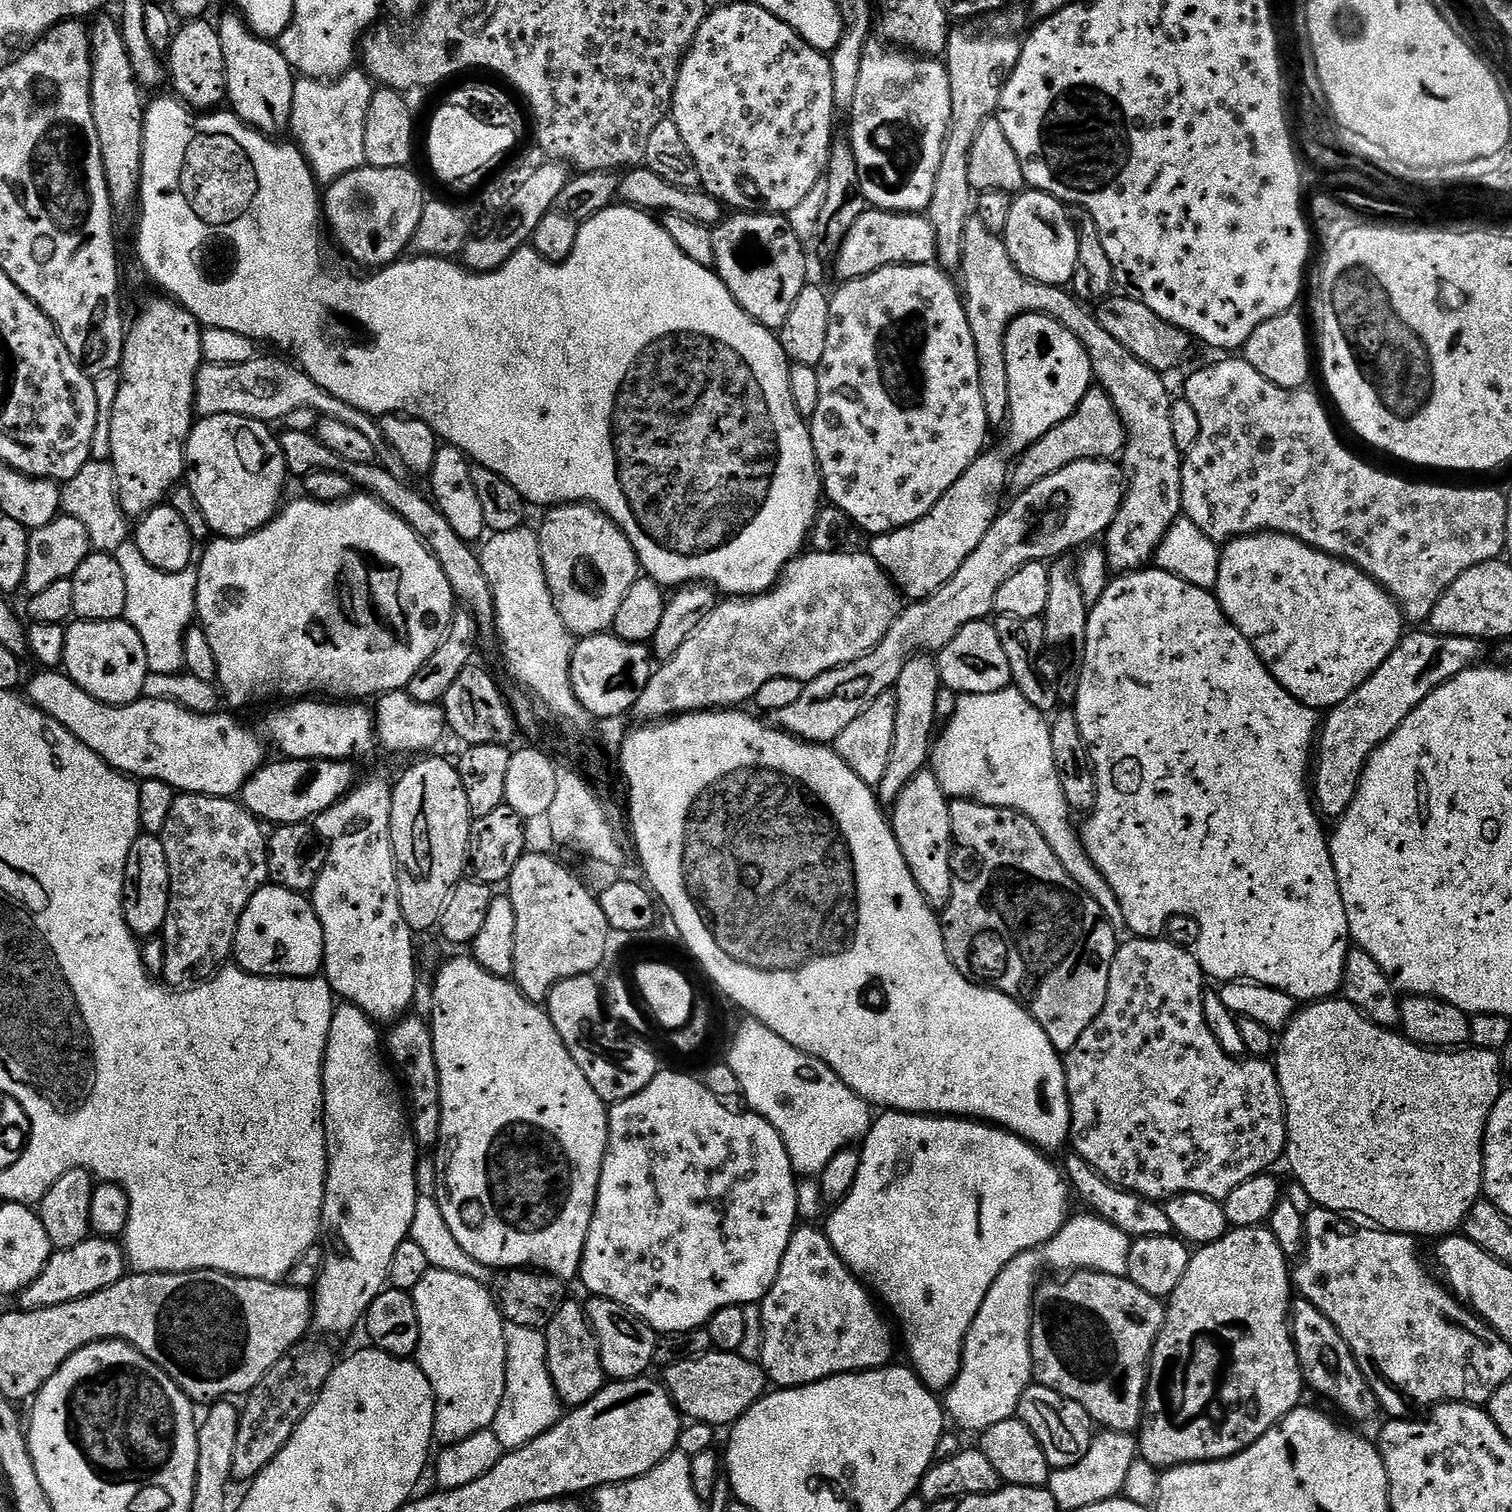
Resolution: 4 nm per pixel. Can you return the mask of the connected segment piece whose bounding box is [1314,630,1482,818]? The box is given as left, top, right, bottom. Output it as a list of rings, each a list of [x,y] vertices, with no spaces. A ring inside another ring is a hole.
[[[1431,630],[1412,631],[1401,639],[1399,646],[1390,654],[1390,658],[1386,658],[1386,662],[1382,662],[1379,670],[1360,689],[1354,694],[1350,694],[1350,698],[1337,704],[1323,717],[1322,727],[1318,733],[1318,747],[1314,752],[1314,800],[1319,811],[1325,817],[1339,818],[1344,815],[1350,802],[1354,800],[1354,794],[1360,785],[1360,775],[1364,772],[1364,766],[1371,758],[1372,751],[1382,742],[1386,742],[1386,738],[1390,738],[1390,734],[1394,734],[1394,730],[1398,730],[1398,726],[1402,726],[1404,719],[1435,688],[1454,679],[1479,661],[1476,660],[1479,658],[1480,648],[1482,648],[1479,640],[1458,638],[1457,636],[1438,636]]]

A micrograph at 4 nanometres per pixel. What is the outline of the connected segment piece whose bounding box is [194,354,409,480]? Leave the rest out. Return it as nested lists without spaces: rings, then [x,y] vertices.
[[[257,354],[241,364],[201,364],[196,372],[195,415],[213,416],[214,414],[238,414],[246,418],[273,422],[284,420],[295,412],[304,412],[309,408],[312,412],[320,412],[321,417],[329,416],[338,422],[346,422],[346,426],[354,426],[354,430],[366,434],[374,445],[378,462],[394,478],[405,479],[409,475],[406,462],[398,458],[394,446],[382,434],[379,423],[368,413],[342,402],[342,398],[334,398],[326,390],[322,390],[295,363],[287,364],[279,355],[263,356]]]

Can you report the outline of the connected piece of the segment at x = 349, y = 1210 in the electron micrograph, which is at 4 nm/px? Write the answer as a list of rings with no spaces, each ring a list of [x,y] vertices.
[[[344,1002],[333,1011],[326,1042],[324,1133],[328,1143],[328,1177],[320,1219],[324,1269],[314,1289],[312,1318],[315,1331],[328,1336],[344,1336],[359,1320],[361,1323],[367,1317],[368,1307],[389,1283],[388,1271],[390,1262],[394,1262],[394,1250],[409,1239],[416,1213],[418,1145],[401,1085],[382,1051],[382,1032],[376,1028],[379,1027],[357,1004]]]

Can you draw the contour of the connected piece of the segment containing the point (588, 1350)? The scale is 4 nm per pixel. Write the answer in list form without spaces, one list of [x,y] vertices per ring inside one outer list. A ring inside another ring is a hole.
[[[572,1298],[565,1299],[562,1310],[550,1318],[548,1327],[543,1329],[546,1338],[546,1362],[548,1373],[554,1382],[554,1390],[569,1409],[580,1408],[594,1394],[603,1390],[606,1383],[602,1354],[592,1331],[592,1322],[588,1319],[588,1309],[583,1303]]]

